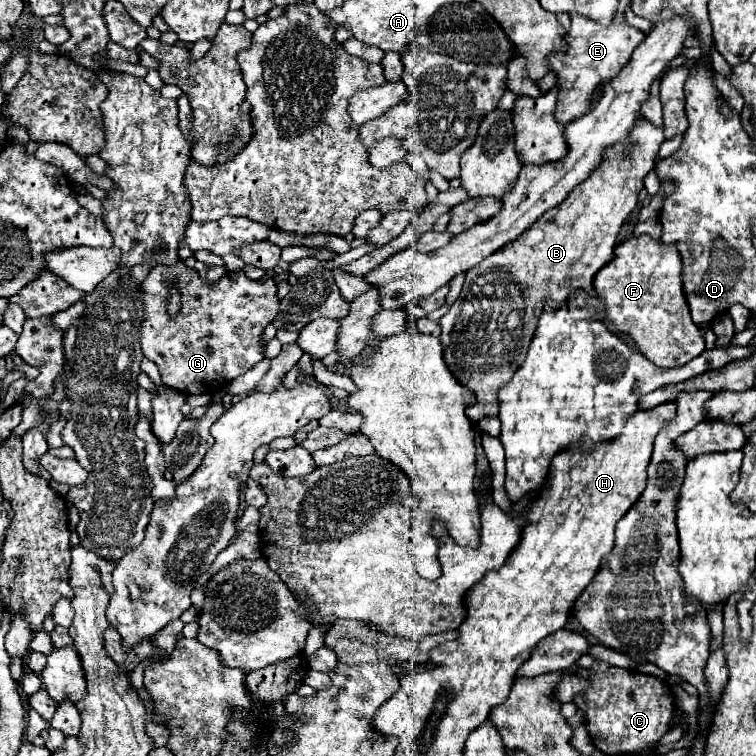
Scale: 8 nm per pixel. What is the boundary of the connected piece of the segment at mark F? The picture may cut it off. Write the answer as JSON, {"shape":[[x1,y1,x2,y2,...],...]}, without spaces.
{"shape":[[649,234,621,242,615,248,615,258,593,278,599,304,589,312,575,314,575,318,589,318,595,310,605,312,609,322,627,332,657,368,677,368,699,356,703,352,703,334,693,324,683,294,683,258,677,244,665,244]]}

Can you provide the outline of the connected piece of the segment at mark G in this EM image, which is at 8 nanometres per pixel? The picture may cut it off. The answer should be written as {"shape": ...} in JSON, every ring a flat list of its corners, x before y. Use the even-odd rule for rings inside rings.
{"shape":[[185,260,155,266,139,288,139,300,145,312,141,350,157,364,163,384,183,394,215,394,263,360,265,342,261,334,279,308,277,286,271,276,251,280,245,272,227,272,217,284,209,284],[171,286,181,294,181,310,175,316,167,312]]}

